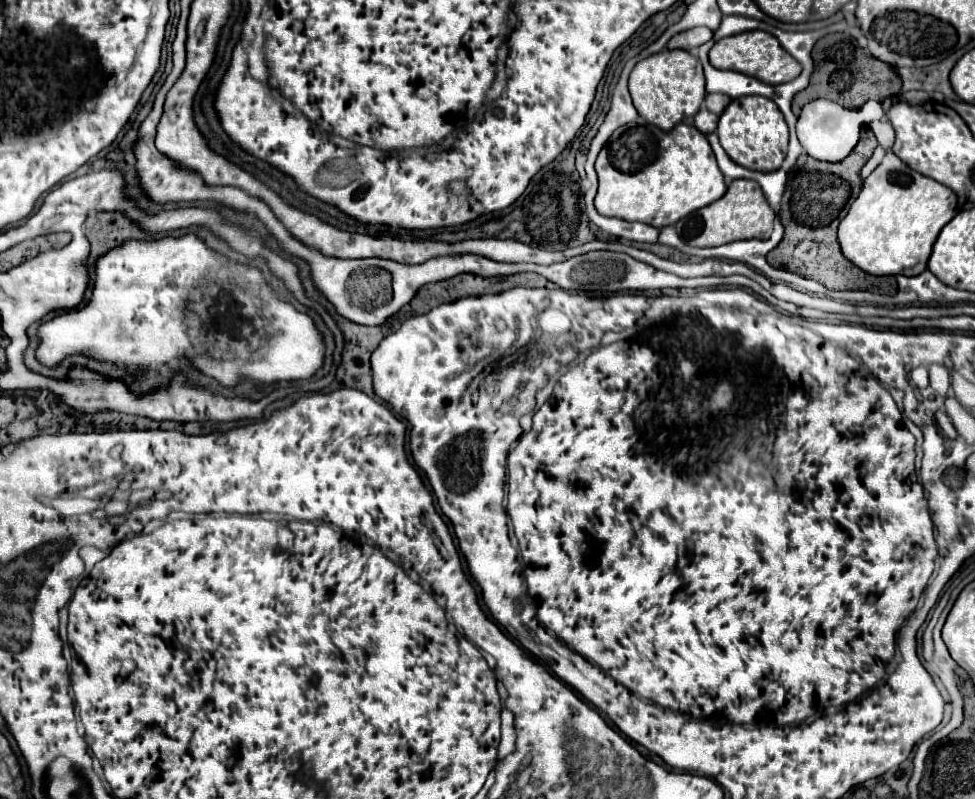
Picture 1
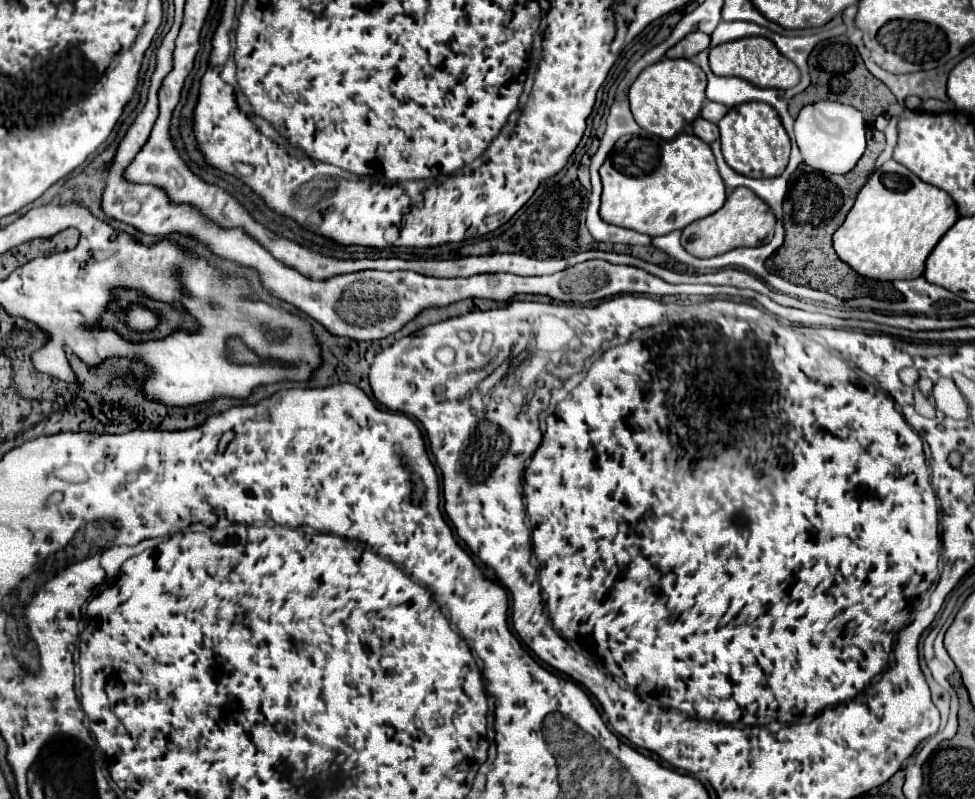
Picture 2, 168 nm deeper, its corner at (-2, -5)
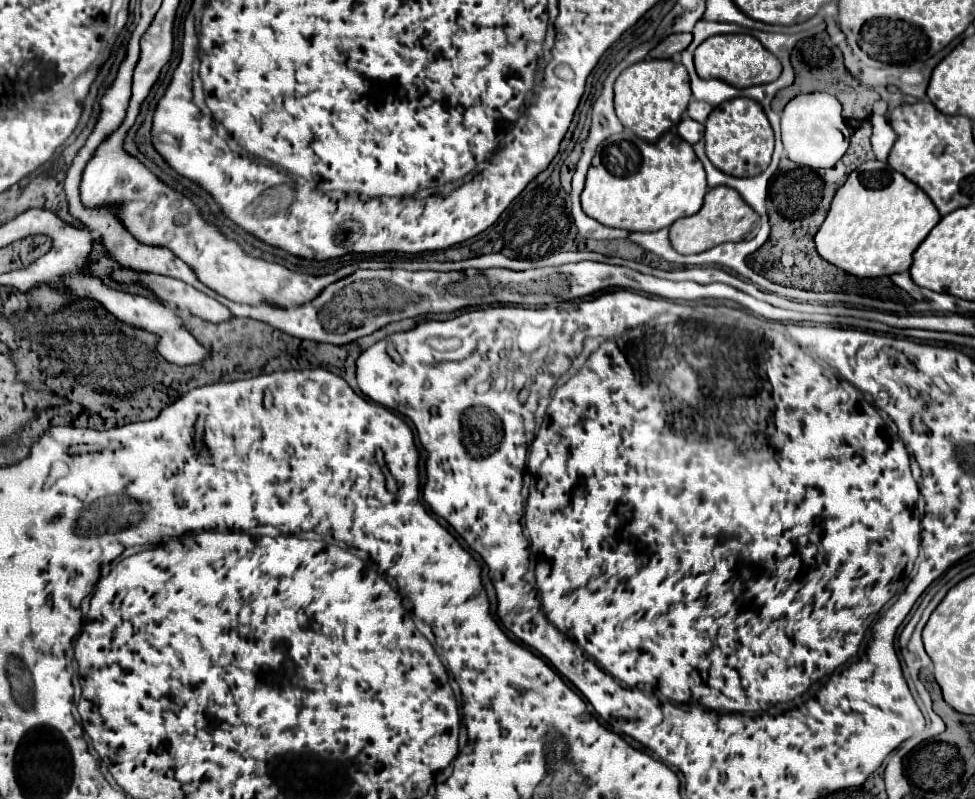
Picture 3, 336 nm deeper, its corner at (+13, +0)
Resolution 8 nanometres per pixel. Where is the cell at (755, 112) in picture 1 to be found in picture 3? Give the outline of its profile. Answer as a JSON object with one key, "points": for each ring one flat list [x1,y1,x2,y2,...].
{"points":[[734,98,716,106,706,120,704,142,706,142,706,156,710,158,710,162,718,170,738,178,762,174,768,168,774,152,772,126,762,106,752,98]]}

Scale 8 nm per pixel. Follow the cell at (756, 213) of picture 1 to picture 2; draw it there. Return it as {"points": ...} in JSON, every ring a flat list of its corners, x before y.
{"points":[[737,187,731,195,727,195,727,201,719,211,687,225,681,231,681,243,687,249,687,253,695,257,715,257,735,247,767,243,773,237,773,229,775,229,775,215,767,207,767,203,761,201,751,189]]}

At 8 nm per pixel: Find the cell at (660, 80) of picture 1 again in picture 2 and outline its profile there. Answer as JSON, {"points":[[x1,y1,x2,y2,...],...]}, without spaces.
{"points":[[663,59,643,69,633,81,629,88,629,102,631,113,643,131,671,141,683,133,687,123,693,123,693,119,699,117,705,103,705,73,699,65,687,59]]}

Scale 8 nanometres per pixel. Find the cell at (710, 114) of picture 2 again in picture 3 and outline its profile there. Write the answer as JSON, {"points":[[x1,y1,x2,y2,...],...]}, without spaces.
{"points":[[690,100,688,104,688,110,686,110,686,116,696,120,696,122,706,122,708,114,712,112,712,106,708,102,700,102,700,100]]}

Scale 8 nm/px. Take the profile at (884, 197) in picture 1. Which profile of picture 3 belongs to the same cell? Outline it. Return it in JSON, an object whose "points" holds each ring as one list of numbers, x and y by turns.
{"points":[[870,160,858,166,848,176,846,184,836,192,828,216,816,234,816,250,824,260,834,264,836,268,860,278,898,274,910,268,914,250,928,236,928,232,938,224,938,220,940,214,922,188,918,188,914,182,904,178,904,174,892,170,886,162]]}

